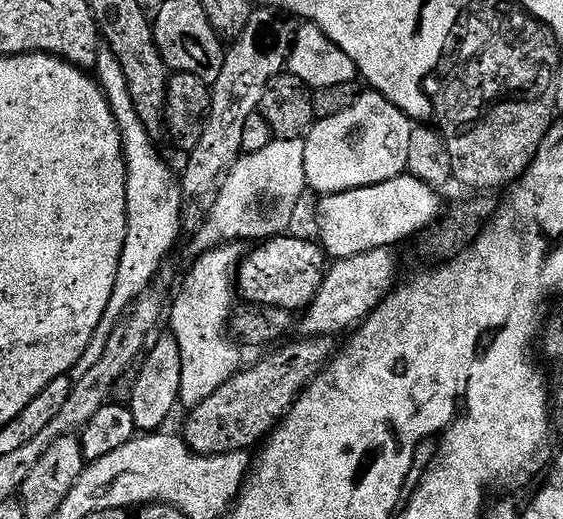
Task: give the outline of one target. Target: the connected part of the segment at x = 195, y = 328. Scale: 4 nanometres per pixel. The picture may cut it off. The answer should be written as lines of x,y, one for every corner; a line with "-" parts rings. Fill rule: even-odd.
221,245
205,250
201,254
204,256
189,269
176,300
170,303
170,334
178,341
182,353
180,403
188,409
206,401
206,397
232,378
241,366
241,348
230,338
234,276
242,258
242,251
238,248
236,245

